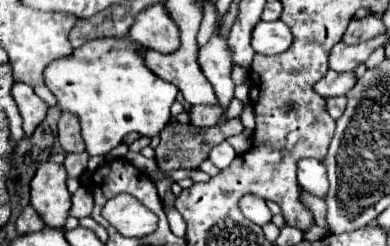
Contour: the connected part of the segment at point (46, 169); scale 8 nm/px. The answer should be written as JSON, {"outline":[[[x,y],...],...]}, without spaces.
{"outline":[[[43,161],[31,181],[31,205],[49,227],[63,227],[71,207],[67,191],[67,169],[63,163]]]}

